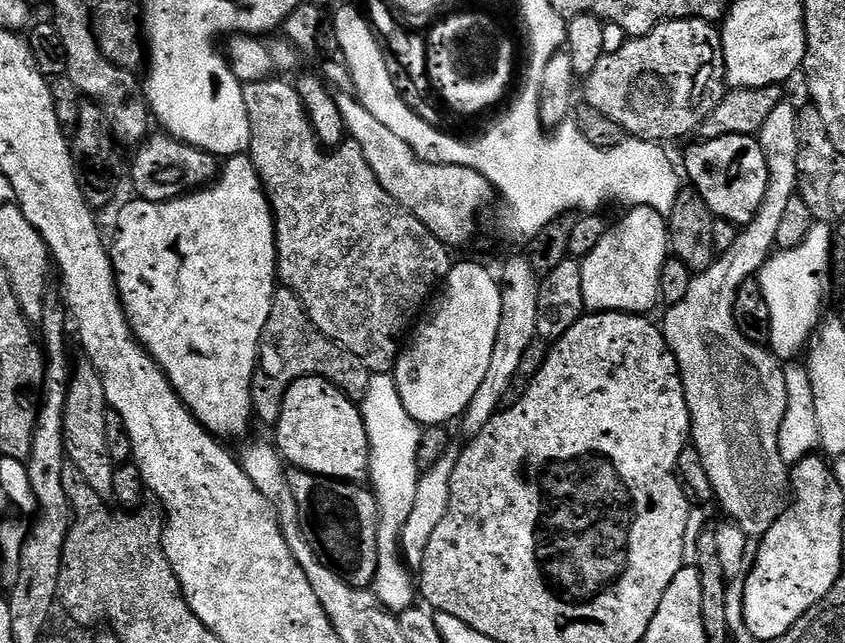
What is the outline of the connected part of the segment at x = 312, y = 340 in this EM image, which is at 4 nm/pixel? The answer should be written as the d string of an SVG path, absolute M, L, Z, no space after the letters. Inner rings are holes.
M277 287L270 306L270 318L266 318L266 326L262 330L256 369L252 374L252 411L257 421L260 419L268 426L275 426L286 390L298 378L320 376L335 388L341 388L351 400L360 402L366 394L366 386L370 386L372 375L358 354L350 354L350 350L314 326L302 302L289 288Z

